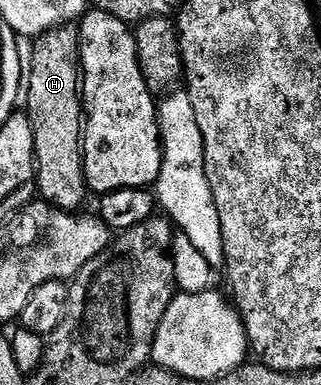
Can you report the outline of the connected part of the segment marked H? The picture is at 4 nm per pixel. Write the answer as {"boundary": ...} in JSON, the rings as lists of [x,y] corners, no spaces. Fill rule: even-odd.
{"boundary":[[[57,26],[35,41],[32,69],[26,72],[26,111],[32,123],[36,147],[35,187],[42,200],[53,208],[67,213],[83,209],[84,199],[90,196],[88,180],[84,177],[84,101],[82,99],[82,69],[80,67],[80,29],[76,26]]]}

